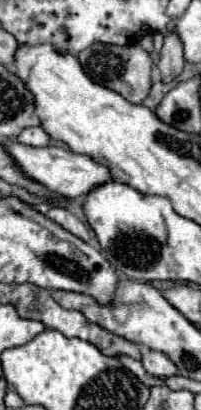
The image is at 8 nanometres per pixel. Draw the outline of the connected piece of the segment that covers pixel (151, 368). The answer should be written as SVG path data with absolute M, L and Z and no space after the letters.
M144 351L144 355L142 355L142 365L144 365L144 369L146 369L150 375L162 377L162 379L172 377L172 375L178 373L176 365L174 365L164 353L160 353L160 351Z

